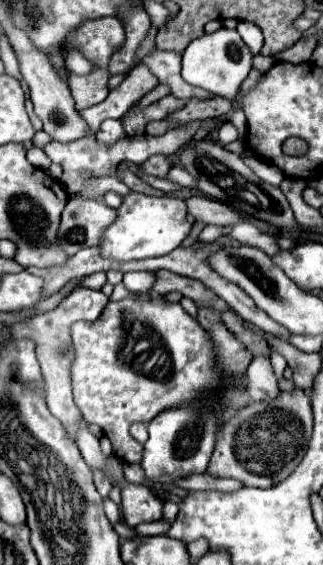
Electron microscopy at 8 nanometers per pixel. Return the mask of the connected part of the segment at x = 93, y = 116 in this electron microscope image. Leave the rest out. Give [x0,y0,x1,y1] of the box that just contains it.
[79,66,157,134]

